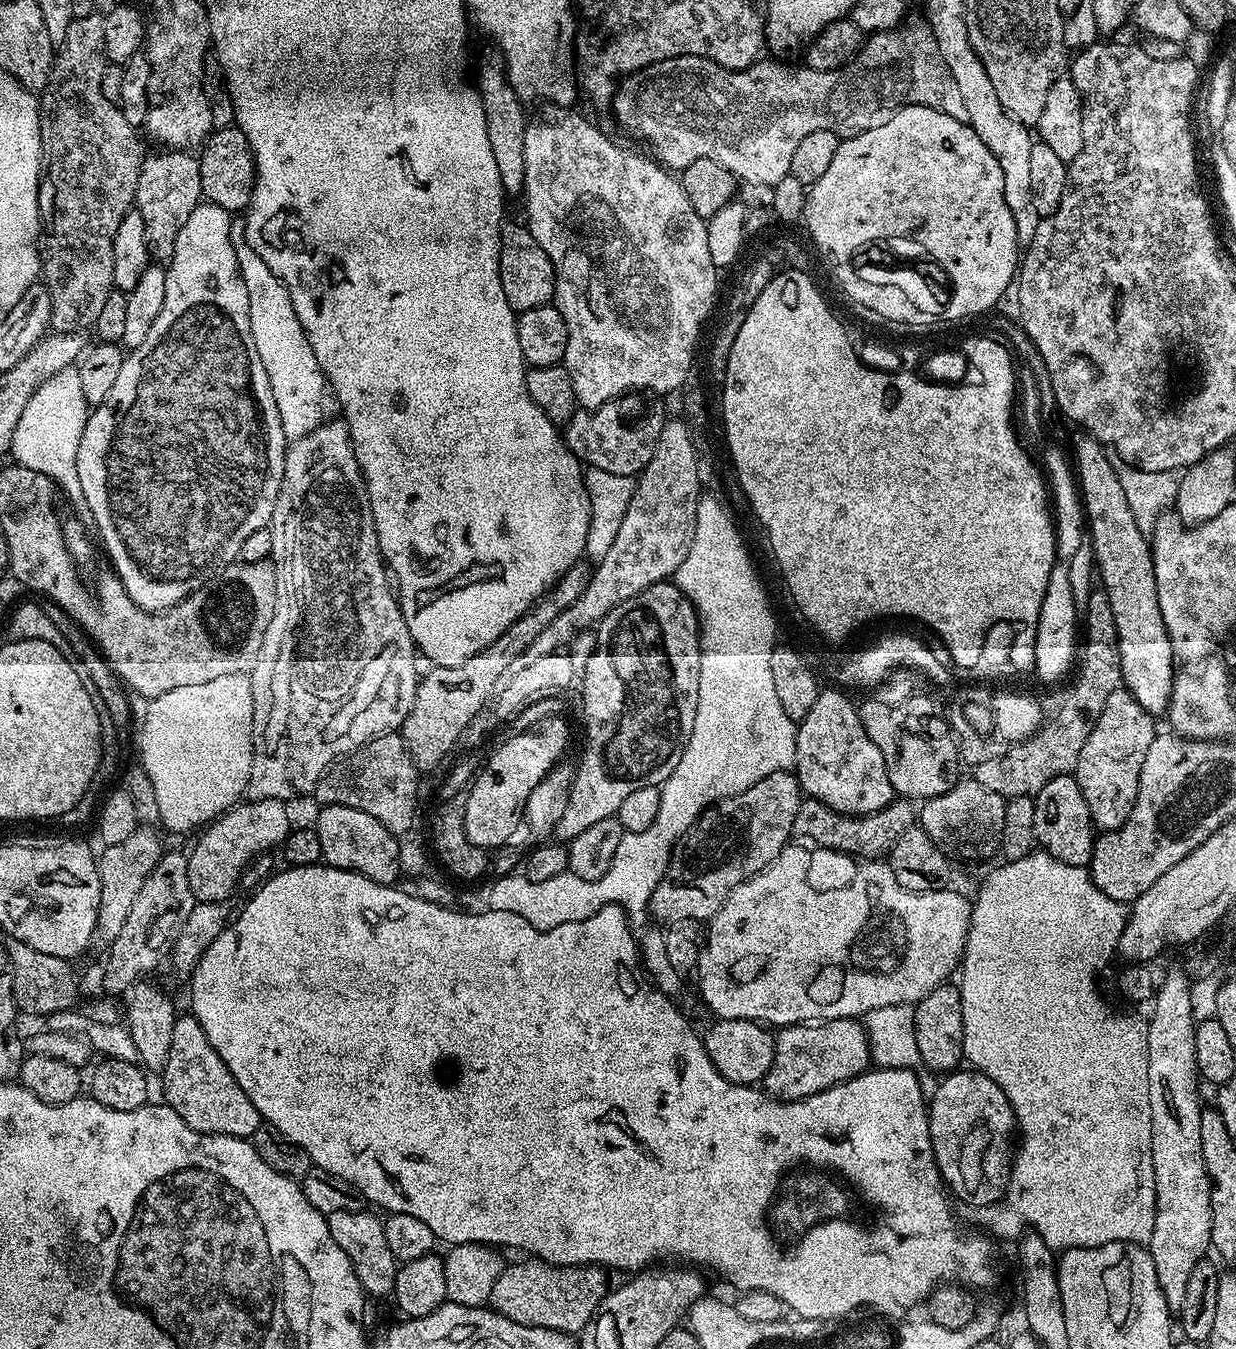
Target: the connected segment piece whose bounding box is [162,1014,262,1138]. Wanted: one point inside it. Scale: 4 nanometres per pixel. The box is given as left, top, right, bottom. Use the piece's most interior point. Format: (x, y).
(198, 1086)

